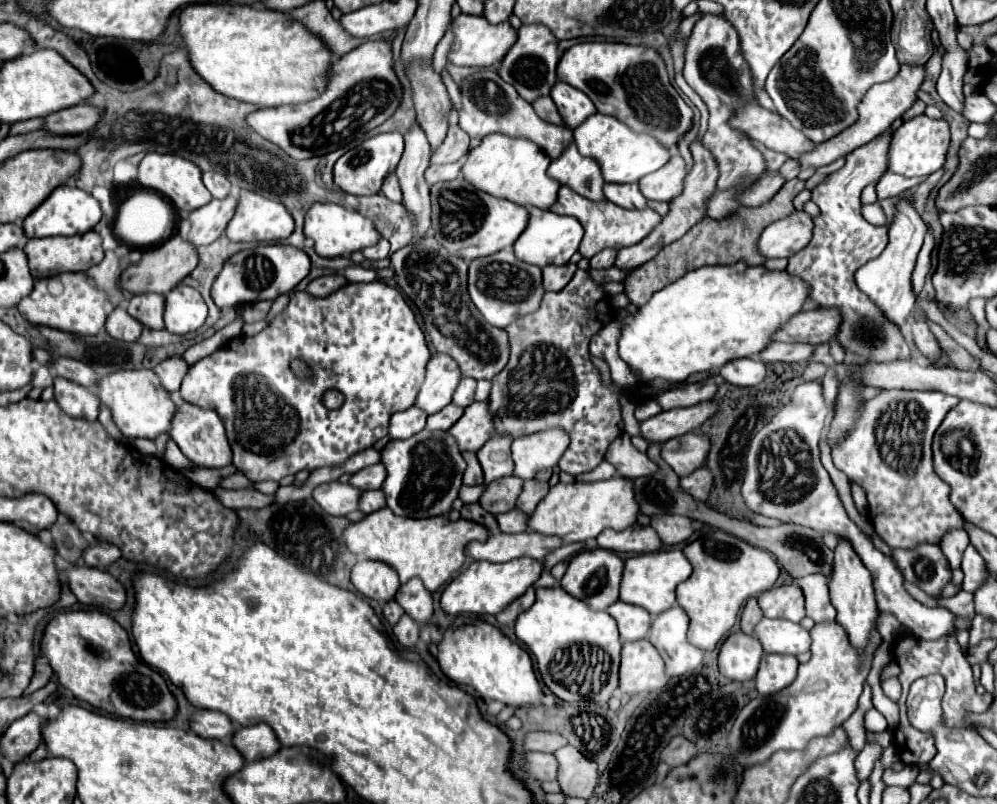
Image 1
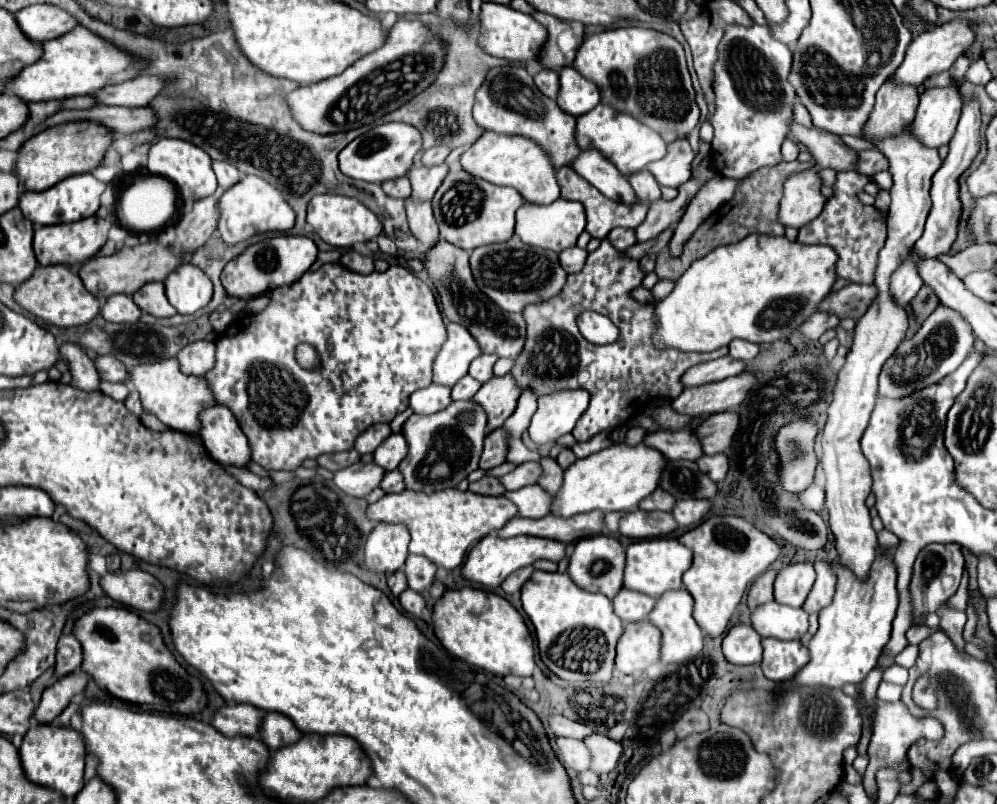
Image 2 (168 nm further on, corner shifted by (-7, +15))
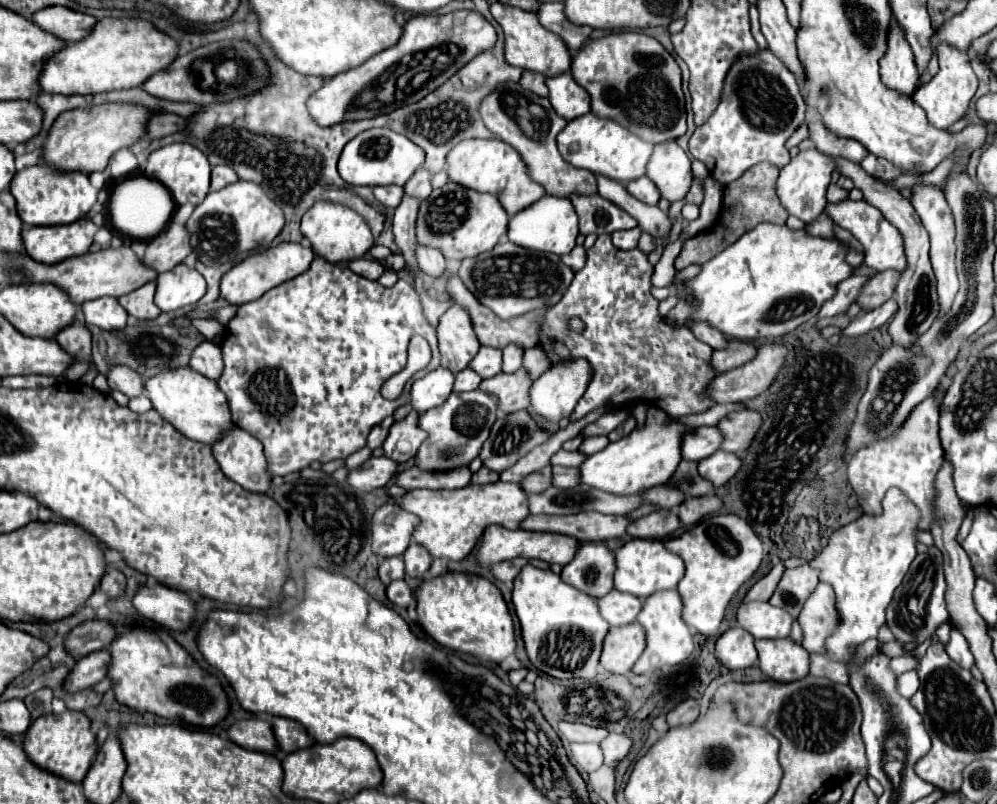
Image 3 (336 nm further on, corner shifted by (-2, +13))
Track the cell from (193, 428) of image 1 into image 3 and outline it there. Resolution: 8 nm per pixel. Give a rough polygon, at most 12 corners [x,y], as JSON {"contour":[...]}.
{"contour":[[234,428],[212,446],[222,472],[250,492],[266,492],[262,446]]}

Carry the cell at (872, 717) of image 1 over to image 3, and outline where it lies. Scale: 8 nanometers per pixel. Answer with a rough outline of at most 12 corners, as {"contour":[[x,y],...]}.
{"contour":[[916,670],[898,676],[898,690],[912,698],[920,686]]}

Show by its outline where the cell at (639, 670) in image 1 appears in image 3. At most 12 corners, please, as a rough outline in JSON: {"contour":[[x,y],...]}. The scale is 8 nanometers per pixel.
{"contour":[[634,622],[610,628],[600,664],[628,674],[646,646]]}

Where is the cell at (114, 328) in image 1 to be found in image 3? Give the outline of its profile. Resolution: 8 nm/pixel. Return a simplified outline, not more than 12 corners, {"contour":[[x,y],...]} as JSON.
{"contour":[[116,298],[82,304],[86,324],[102,330],[126,326]]}

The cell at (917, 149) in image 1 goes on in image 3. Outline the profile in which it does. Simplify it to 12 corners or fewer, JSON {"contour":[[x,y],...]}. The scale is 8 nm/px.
{"contour":[[938,44],[940,70],[914,92],[936,128],[966,114],[978,78],[966,50]]}

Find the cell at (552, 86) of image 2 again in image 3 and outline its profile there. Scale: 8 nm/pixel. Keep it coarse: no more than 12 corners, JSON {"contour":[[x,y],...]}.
{"contour":[[522,72],[520,86],[548,96],[542,74]]}

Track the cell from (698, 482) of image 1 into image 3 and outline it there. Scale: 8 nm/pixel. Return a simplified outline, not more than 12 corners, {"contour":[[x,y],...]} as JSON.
{"contour":[[718,450],[700,460],[704,480],[724,486],[740,470],[736,454]]}

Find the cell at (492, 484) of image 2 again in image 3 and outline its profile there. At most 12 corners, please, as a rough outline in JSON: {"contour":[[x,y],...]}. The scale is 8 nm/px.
{"contour":[[482,466],[472,474],[472,484],[490,484],[498,480],[498,472]]}

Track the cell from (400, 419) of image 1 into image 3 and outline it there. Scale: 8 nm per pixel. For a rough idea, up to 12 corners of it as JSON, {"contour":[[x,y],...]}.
{"contour":[[436,368],[412,386],[412,408],[440,406],[452,392],[454,374]]}

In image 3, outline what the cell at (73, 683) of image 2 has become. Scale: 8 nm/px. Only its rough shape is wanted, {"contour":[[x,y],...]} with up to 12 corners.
{"contour":[[108,650],[82,656],[64,684],[78,692],[106,678]]}

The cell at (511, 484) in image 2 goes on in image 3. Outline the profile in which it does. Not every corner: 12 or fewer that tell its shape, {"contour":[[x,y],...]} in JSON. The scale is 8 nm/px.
{"contour":[[550,466],[526,476],[520,486],[540,494],[552,486]]}

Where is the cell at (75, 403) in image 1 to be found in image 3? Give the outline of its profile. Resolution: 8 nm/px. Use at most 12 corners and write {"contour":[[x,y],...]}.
{"contour":[[78,318],[56,334],[56,342],[84,362],[92,334]]}

